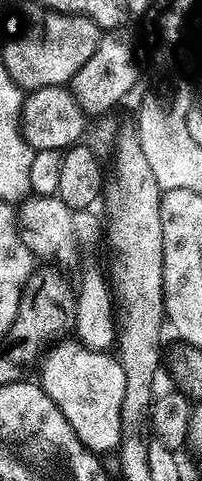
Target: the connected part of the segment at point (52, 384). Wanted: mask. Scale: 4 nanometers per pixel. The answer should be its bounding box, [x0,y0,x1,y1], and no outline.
[40,340,124,454]

